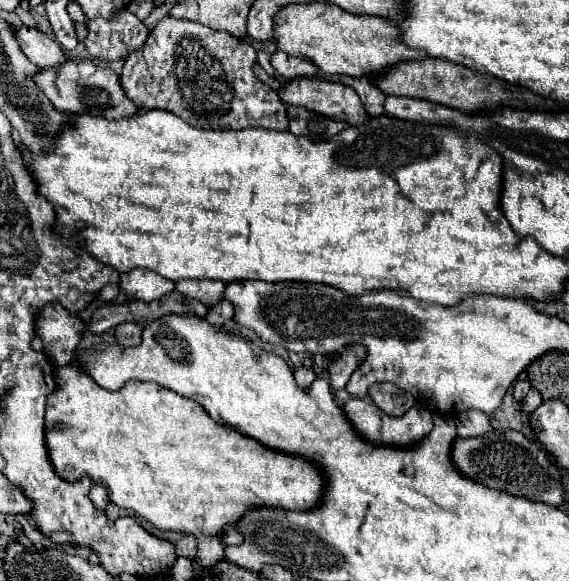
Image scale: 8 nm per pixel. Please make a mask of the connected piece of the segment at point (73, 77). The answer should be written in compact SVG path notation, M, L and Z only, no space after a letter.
M68 60L66 64L58 68L46 68L40 74L36 74L34 82L48 94L50 102L66 112L66 114L90 114L90 116L102 116L108 120L118 120L118 118L130 118L132 114L140 114L142 108L126 98L126 92L120 84L120 76L112 68L100 68L90 64L90 72L82 74L80 62Z

